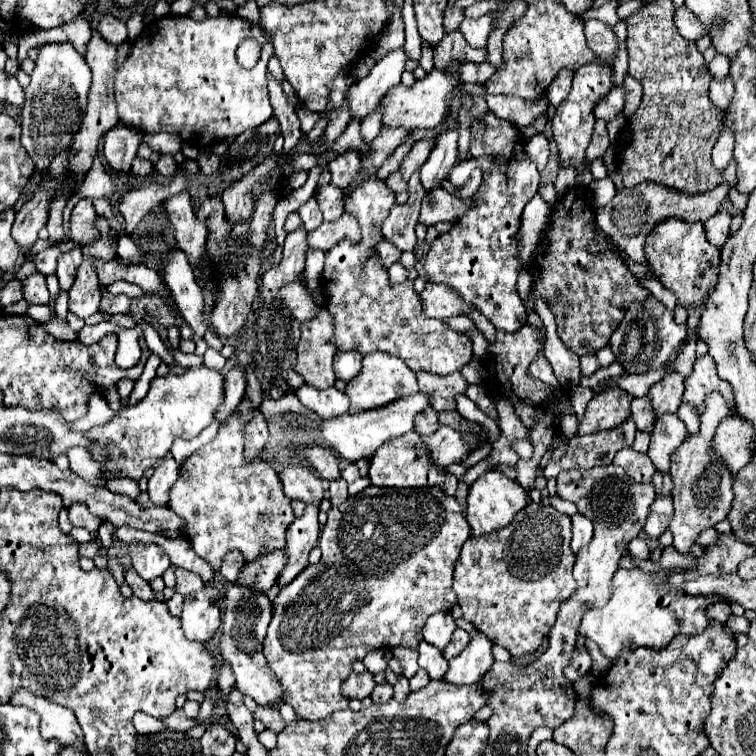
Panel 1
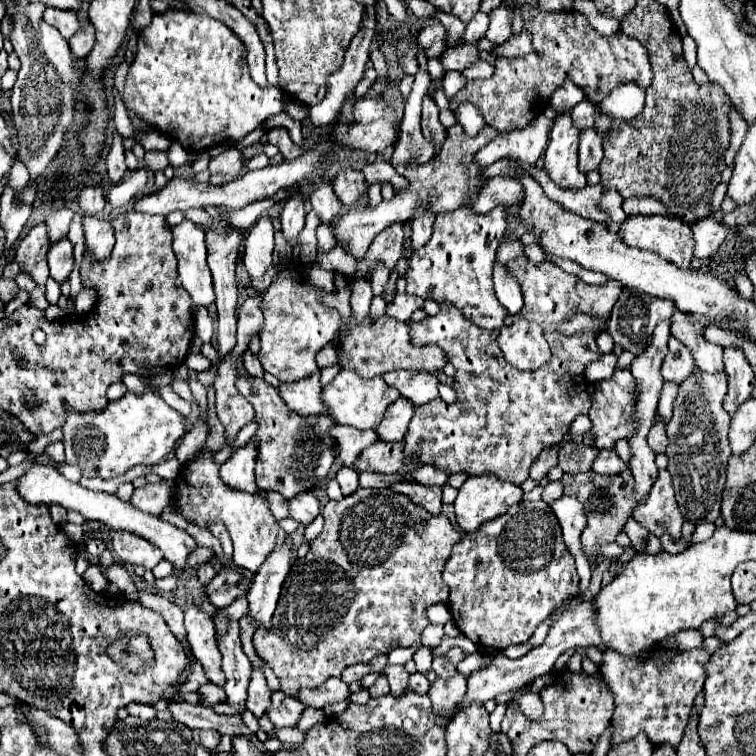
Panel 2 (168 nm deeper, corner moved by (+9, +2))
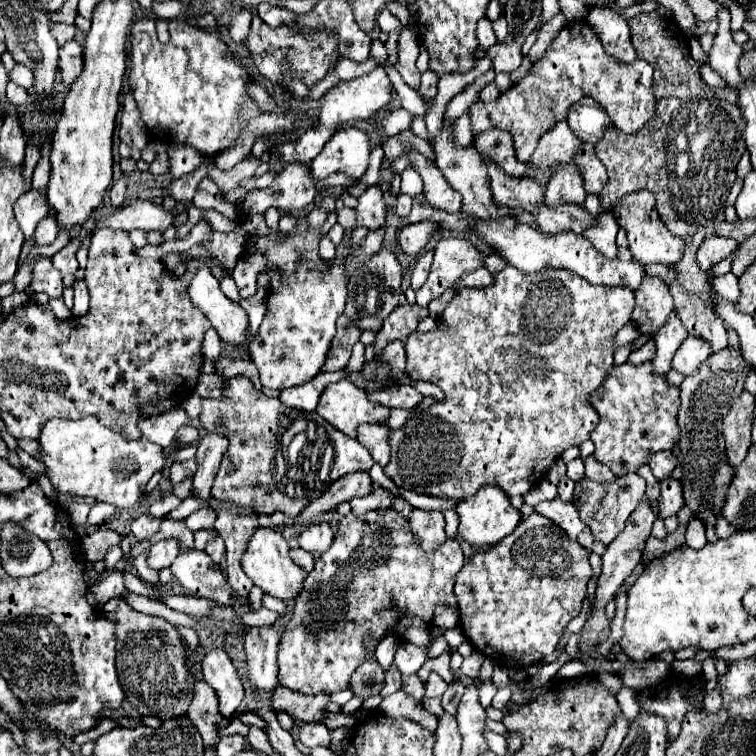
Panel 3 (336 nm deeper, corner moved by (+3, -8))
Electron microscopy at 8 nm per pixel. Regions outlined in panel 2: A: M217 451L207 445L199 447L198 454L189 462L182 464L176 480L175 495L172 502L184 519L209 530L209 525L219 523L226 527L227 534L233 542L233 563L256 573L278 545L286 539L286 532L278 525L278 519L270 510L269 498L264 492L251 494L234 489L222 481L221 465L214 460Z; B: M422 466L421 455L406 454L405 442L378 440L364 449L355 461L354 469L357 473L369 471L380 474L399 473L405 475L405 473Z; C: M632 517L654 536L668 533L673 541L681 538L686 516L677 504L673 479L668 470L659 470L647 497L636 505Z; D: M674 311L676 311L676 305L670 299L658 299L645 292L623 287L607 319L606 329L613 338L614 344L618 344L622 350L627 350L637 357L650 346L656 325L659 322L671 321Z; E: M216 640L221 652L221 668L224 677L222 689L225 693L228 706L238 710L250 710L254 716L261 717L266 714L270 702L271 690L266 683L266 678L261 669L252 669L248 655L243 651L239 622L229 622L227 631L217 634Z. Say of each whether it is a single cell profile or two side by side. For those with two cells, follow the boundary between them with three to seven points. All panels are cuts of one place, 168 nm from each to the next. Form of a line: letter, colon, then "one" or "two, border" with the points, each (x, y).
A: one
B: one
C: one
D: one
E: two, border (252, 669), (246, 691), (245, 707), (247, 709)

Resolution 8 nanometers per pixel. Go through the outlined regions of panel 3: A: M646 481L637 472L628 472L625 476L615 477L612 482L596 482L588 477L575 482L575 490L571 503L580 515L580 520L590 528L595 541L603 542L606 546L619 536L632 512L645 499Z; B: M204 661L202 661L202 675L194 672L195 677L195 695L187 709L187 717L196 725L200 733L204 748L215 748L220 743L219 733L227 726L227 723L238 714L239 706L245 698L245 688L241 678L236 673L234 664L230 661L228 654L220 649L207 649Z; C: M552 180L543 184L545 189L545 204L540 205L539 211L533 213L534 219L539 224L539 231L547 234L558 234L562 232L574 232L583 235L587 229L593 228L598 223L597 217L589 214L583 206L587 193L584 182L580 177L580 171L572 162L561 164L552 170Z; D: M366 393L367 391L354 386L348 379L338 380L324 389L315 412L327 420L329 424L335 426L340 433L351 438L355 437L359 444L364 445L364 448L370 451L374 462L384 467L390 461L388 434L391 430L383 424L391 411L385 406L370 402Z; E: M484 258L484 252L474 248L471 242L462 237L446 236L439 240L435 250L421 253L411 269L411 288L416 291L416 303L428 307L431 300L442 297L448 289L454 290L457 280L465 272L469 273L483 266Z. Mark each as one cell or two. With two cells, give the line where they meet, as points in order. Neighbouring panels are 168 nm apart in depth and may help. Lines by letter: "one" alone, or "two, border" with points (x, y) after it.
A: one
B: two, border (203, 678), (215, 694), (219, 713), (228, 721)
C: two, border (546, 202), (550, 207), (561, 203), (577, 203), (582, 205)
D: two, border (382, 424), (364, 422), (355, 430), (355, 436)
E: two, border (433, 251), (427, 277), (416, 291)

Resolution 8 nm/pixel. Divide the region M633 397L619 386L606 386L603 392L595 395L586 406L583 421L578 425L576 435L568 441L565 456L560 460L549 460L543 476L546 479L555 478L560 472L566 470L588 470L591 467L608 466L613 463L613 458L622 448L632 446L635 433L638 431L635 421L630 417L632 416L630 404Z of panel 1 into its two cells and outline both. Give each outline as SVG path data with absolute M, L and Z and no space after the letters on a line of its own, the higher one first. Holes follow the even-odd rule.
M606 386L603 392L588 402L576 435L584 436L617 428L632 416L630 404L633 397L619 386Z
M630 417L609 431L575 435L568 441L565 456L560 460L549 460L543 476L549 479L566 470L588 470L591 467L608 466L613 463L613 458L622 448L632 446L637 431L635 421Z

